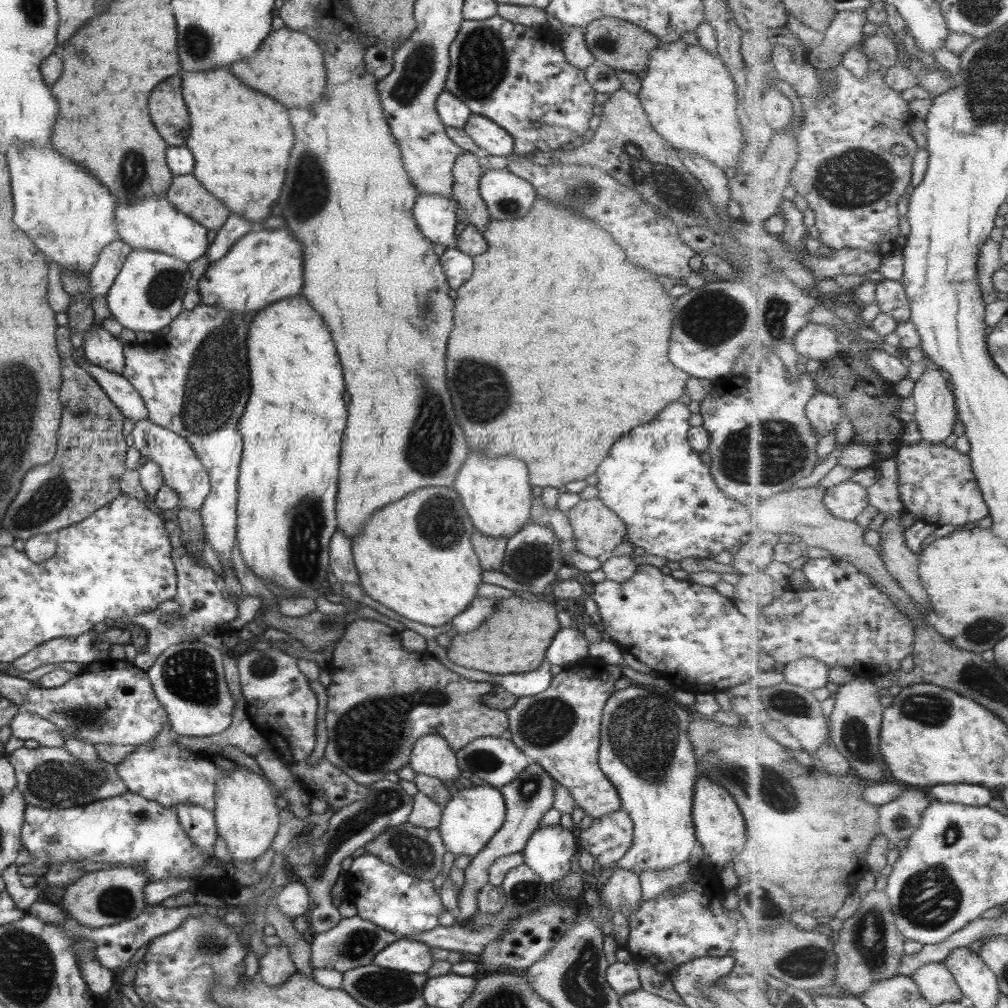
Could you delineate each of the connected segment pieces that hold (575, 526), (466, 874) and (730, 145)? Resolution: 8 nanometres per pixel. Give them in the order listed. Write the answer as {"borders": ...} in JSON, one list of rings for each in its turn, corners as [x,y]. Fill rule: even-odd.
{"borders":[[[[597,497],[581,499],[573,508],[567,510],[566,518],[571,526],[576,550],[589,558],[597,558],[603,552],[611,552],[622,541],[621,538],[626,533],[623,522]]],[[[529,761],[528,765],[517,776],[498,787],[498,791],[504,798],[504,821],[497,832],[470,858],[469,864],[462,871],[463,880],[458,890],[457,912],[454,914],[454,922],[462,922],[474,916],[477,911],[477,893],[481,887],[488,883],[488,868],[499,858],[513,852],[522,852],[526,842],[535,829],[540,826],[542,816],[552,808],[554,780],[536,763]]],[[[680,40],[660,43],[655,46],[655,50],[648,53],[644,71],[645,77],[640,80],[640,89],[636,96],[653,130],[677,152],[706,158],[716,167],[734,176],[736,160],[743,144],[740,129],[742,121],[734,80],[719,55],[714,51],[706,52],[699,45],[689,46]]]]}

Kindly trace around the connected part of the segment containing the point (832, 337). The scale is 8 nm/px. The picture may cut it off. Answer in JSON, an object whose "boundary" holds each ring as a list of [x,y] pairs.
{"boundary":[[[809,323],[795,335],[794,347],[800,355],[821,362],[837,356],[841,343],[837,342],[837,334],[835,334],[831,325]]]}

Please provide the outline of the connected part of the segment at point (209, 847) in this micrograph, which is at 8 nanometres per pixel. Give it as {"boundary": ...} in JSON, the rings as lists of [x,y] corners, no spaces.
{"boundary":[[[191,803],[177,805],[174,810],[185,834],[197,845],[198,851],[206,857],[212,856],[216,837],[214,814],[202,806]]]}

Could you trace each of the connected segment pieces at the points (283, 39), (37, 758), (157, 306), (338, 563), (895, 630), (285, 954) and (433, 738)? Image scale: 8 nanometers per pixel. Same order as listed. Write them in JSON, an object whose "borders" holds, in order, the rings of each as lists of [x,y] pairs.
{"borders":[[[[283,27],[271,31],[257,50],[227,66],[245,86],[267,94],[287,108],[305,108],[321,98],[325,86],[325,69],[320,47],[299,32]]],[[[39,745],[33,749],[20,747],[5,755],[9,764],[14,766],[16,787],[21,791],[26,804],[31,806],[42,809],[73,808],[128,792],[125,783],[118,777],[116,764],[101,761],[100,769],[96,769],[89,763],[77,760],[62,746]]],[[[132,249],[107,289],[107,308],[111,318],[117,320],[122,328],[154,333],[168,326],[182,311],[183,295],[187,290],[197,288],[197,283],[189,272],[188,264],[181,259],[154,250]]],[[[336,529],[327,545],[328,567],[340,584],[359,586],[359,578],[352,559],[350,540],[342,530]]],[[[833,554],[822,559],[810,558],[801,569],[812,587],[811,590],[794,591],[788,587],[778,589],[775,594],[751,607],[753,630],[763,630],[761,646],[775,658],[779,668],[804,656],[812,656],[827,662],[831,668],[848,668],[857,678],[872,679],[874,676],[900,670],[901,662],[909,654],[913,654],[916,645],[914,622],[872,582],[872,578],[853,563]]],[[[283,944],[268,947],[265,954],[259,958],[256,976],[262,979],[269,988],[277,988],[278,984],[285,982],[288,976],[295,973],[295,966],[291,964],[289,950]]],[[[424,734],[412,746],[408,756],[411,770],[450,785],[459,776],[454,750],[436,734]]]]}

